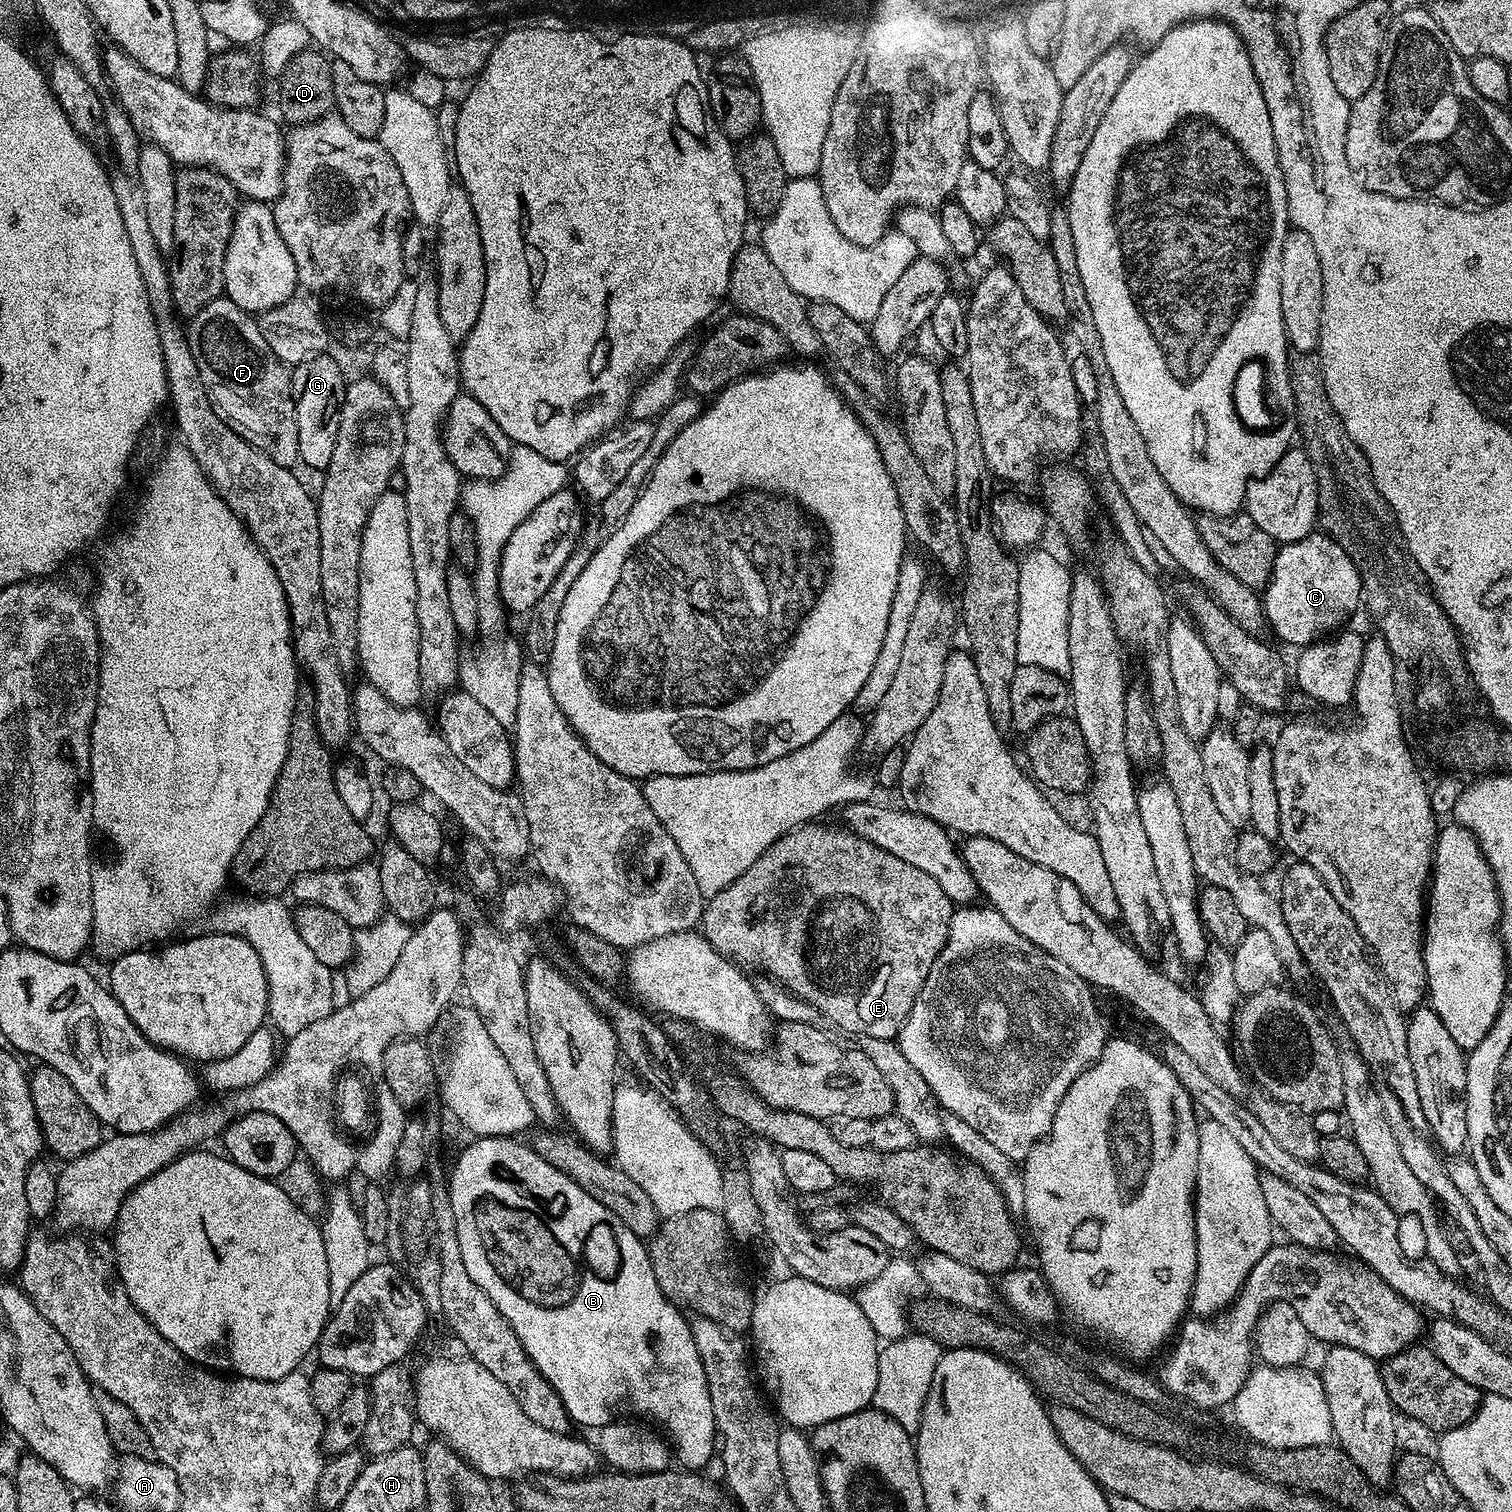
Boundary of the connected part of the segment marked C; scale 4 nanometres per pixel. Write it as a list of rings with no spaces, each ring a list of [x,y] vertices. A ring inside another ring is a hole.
[[[1313,530],[1309,536],[1298,542],[1279,545],[1272,566],[1272,573],[1262,592],[1264,619],[1267,627],[1284,644],[1300,644],[1307,646],[1315,644],[1317,640],[1343,629],[1344,624],[1352,616],[1352,611],[1362,604],[1360,594],[1360,575],[1355,562],[1323,531]]]

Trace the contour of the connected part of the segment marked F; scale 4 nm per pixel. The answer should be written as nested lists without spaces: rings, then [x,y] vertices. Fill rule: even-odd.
[[[221,298],[202,306],[202,310],[198,310],[198,314],[187,321],[186,331],[190,350],[194,354],[194,362],[198,362],[198,374],[202,374],[202,382],[212,398],[212,403],[254,447],[274,458],[278,466],[295,469],[300,455],[292,374],[289,365],[283,364],[274,354],[274,350],[266,346],[266,338],[257,317],[234,306],[234,302],[230,302],[227,298]]]

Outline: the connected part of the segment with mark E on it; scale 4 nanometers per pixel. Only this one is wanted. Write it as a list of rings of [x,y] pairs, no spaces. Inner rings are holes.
[[[811,822],[793,828],[785,836],[778,838],[778,842],[774,842],[774,846],[770,846],[770,850],[766,850],[766,854],[762,854],[758,862],[754,862],[754,866],[746,870],[746,874],[742,874],[742,878],[730,882],[726,890],[707,897],[702,917],[702,934],[708,939],[710,946],[718,950],[718,954],[735,961],[737,965],[745,969],[765,968],[772,975],[769,977],[773,981],[779,982],[792,995],[813,1004],[825,1016],[829,1025],[837,1024],[838,1027],[845,1028],[856,1036],[896,1040],[900,1034],[900,1027],[904,1025],[904,1019],[910,1014],[926,982],[926,974],[930,974],[930,966],[934,966],[938,954],[946,946],[954,911],[953,902],[946,894],[946,890],[942,890],[942,886],[938,886],[938,882],[930,878],[930,874],[918,870],[918,866],[910,866],[910,862],[902,862],[902,858],[874,846],[865,836],[856,836],[840,826],[823,828],[820,824],[822,823]],[[744,916],[750,923],[756,924],[756,932],[764,936],[768,948],[744,948]]]

